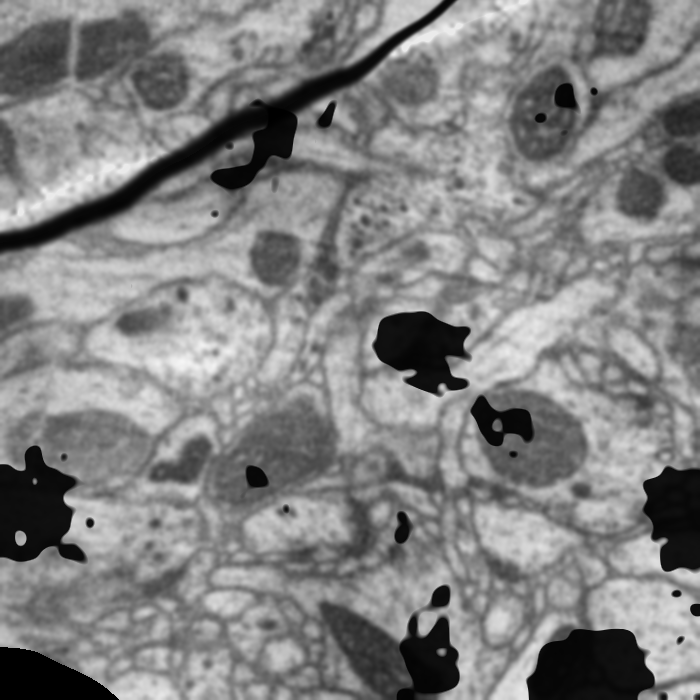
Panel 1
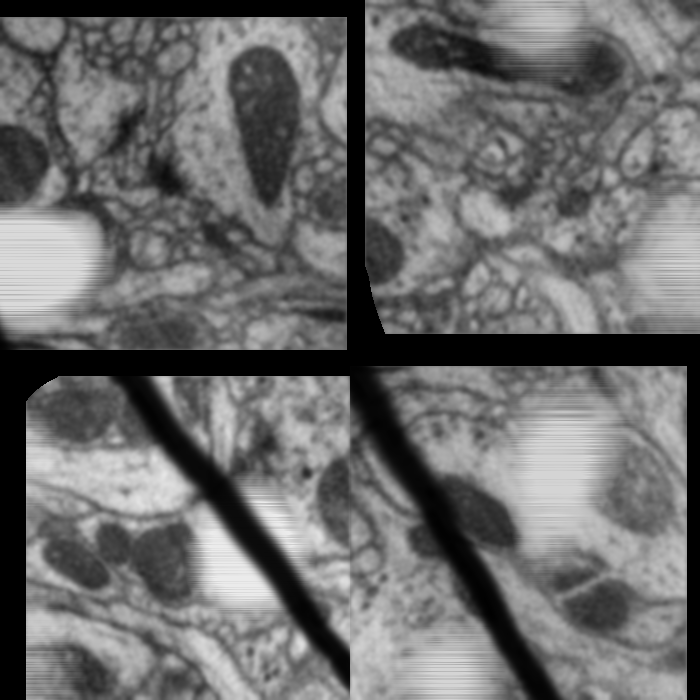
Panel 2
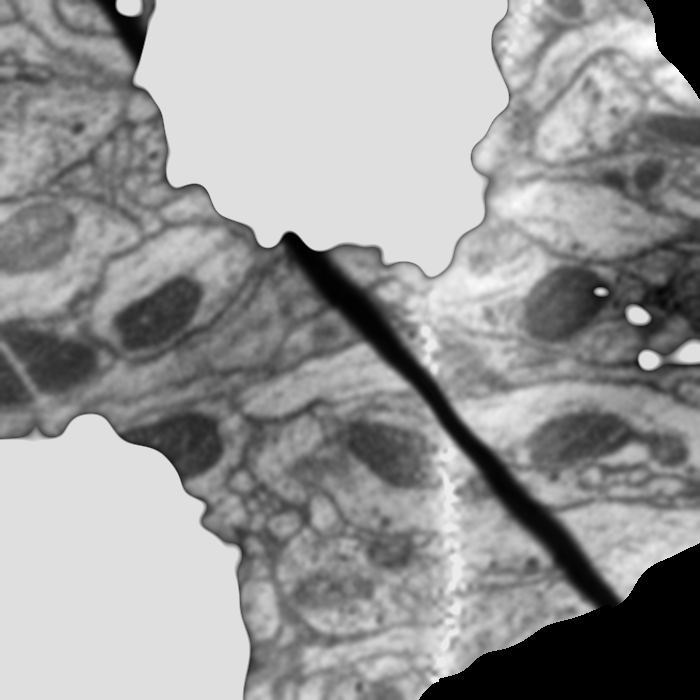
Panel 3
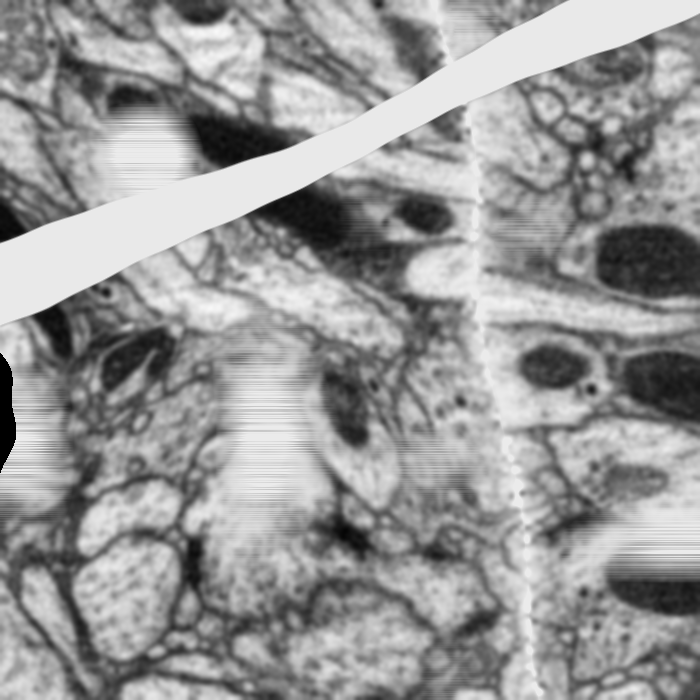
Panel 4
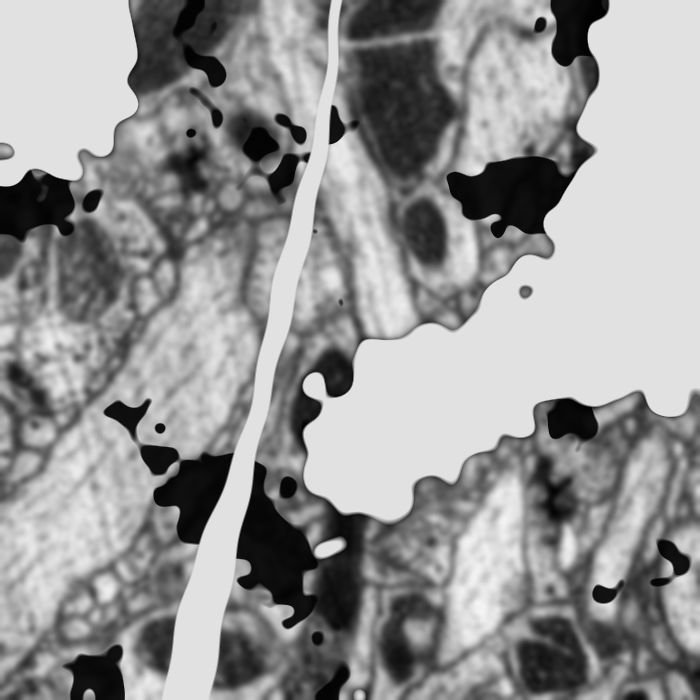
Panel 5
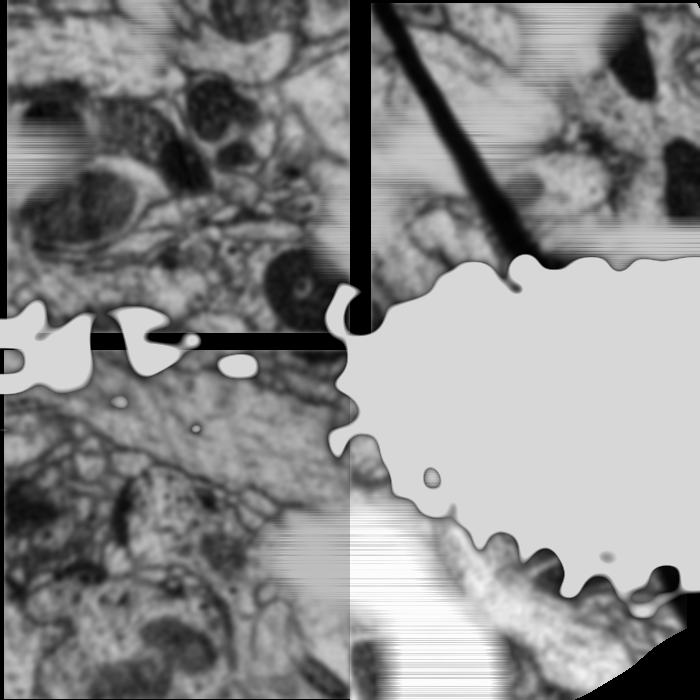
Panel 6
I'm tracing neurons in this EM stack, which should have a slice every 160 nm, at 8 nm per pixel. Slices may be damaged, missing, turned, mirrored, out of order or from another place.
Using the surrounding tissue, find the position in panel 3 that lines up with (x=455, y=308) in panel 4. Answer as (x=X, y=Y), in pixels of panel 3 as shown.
(x=278, y=253)

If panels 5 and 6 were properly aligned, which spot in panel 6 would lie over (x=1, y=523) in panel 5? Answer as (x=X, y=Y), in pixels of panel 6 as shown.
(x=19, y=408)

